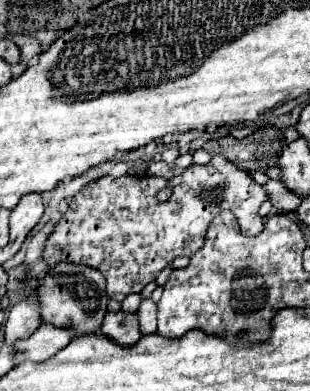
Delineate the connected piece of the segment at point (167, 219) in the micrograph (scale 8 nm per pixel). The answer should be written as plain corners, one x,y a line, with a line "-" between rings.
214,156
208,164
192,164
182,174
172,178
172,198
158,202
156,192
168,186
160,176
102,176
82,188
68,210
60,216
52,234
46,240
42,260
48,268
60,262
82,264
100,270
106,278
106,294
114,300
124,300
128,294
142,292
174,258
192,258
202,240
210,220
222,212
232,210
246,236
256,236
264,228
259,208
266,200
264,186
256,184
252,176
224,156

